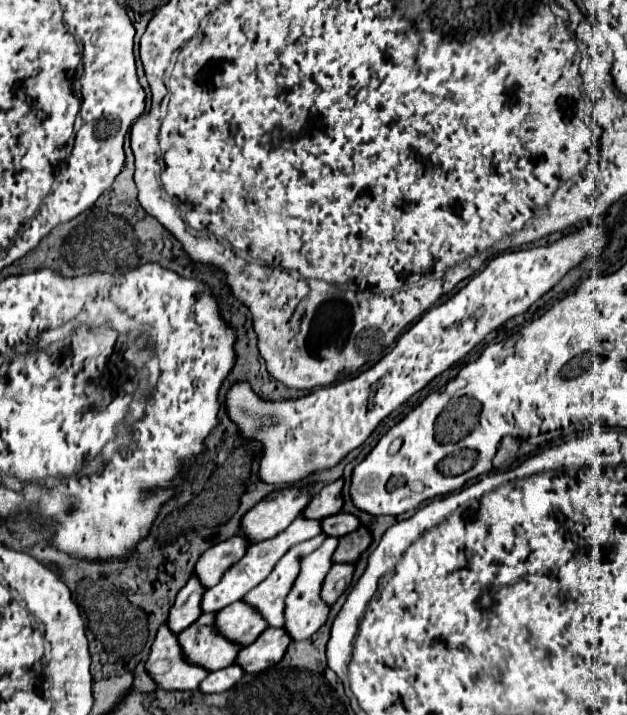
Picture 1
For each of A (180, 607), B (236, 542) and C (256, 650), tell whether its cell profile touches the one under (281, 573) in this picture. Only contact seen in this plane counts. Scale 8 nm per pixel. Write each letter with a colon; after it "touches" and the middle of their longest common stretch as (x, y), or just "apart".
A: apart
B: apart
C: touches (276, 627)

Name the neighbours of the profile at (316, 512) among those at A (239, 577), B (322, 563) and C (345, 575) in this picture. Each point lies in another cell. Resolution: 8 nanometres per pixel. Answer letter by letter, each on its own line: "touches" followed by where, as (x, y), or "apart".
A: touches (310, 518)
B: apart
C: apart

